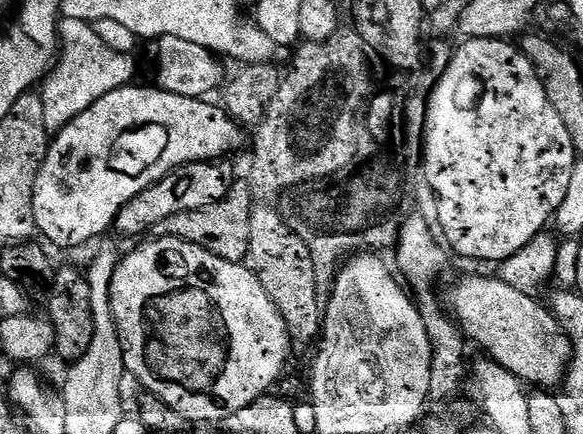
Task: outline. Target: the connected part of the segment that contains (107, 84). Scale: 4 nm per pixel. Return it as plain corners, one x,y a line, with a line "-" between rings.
62,18
59,23
59,54
55,66
39,87
45,106
45,128
51,133
61,131
71,120
91,109
99,97
107,97
107,93
130,86
134,82
133,61
130,56
110,49
99,38
99,33
95,33
93,24

